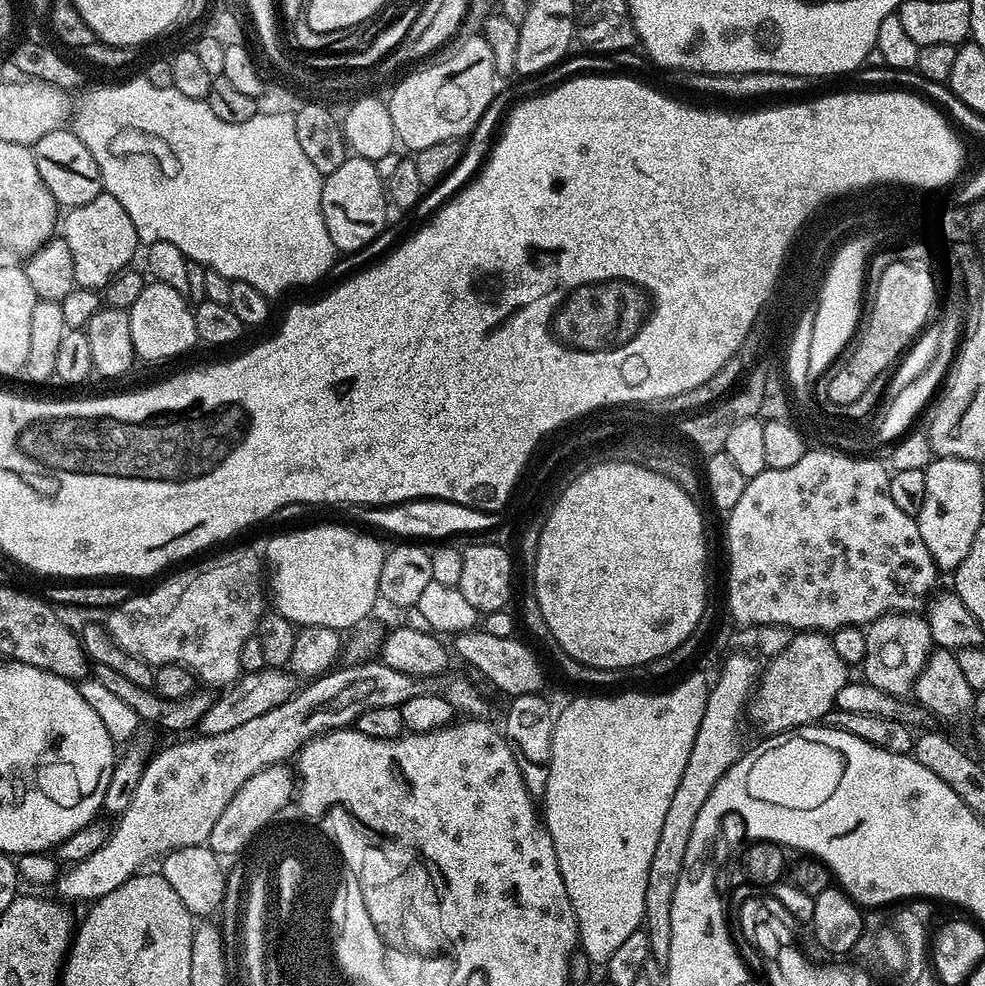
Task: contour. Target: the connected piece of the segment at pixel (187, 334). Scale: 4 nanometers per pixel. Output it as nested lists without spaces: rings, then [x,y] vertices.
[[[155,282],[145,283],[142,294],[132,303],[128,312],[130,318],[130,338],[134,338],[134,350],[143,360],[168,360],[180,356],[198,344],[196,327],[192,317],[193,309],[188,308],[185,293]]]

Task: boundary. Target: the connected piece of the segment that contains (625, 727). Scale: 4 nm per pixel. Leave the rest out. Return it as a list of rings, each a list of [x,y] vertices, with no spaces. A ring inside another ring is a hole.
[[[702,673],[688,676],[677,688],[669,692],[620,692],[617,696],[580,696],[572,700],[555,717],[552,736],[552,757],[549,758],[549,781],[542,797],[542,823],[554,842],[554,854],[558,858],[558,870],[562,870],[562,882],[566,882],[566,894],[570,894],[570,906],[576,915],[578,948],[593,965],[607,965],[610,954],[630,938],[630,934],[641,931],[646,906],[646,874],[650,874],[650,858],[662,835],[662,821],[666,810],[674,799],[674,790],[682,782],[682,770],[690,762],[690,750],[694,750],[694,738],[698,738],[698,726],[702,726],[702,714],[706,714],[706,702],[710,691],[710,680]]]

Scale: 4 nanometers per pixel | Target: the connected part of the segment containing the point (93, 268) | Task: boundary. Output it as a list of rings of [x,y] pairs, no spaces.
[[[106,191],[100,192],[98,198],[93,198],[91,202],[63,213],[62,238],[66,246],[70,246],[70,254],[74,258],[74,278],[78,288],[107,288],[117,274],[133,263],[136,248],[141,247],[138,230],[134,230],[130,214],[126,214],[118,198]]]

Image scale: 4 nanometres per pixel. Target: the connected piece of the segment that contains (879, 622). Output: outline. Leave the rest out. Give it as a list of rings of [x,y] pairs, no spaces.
[[[887,612],[877,618],[873,624],[866,628],[866,658],[862,665],[863,679],[870,686],[878,686],[887,696],[904,698],[915,689],[916,679],[922,674],[922,670],[928,665],[928,658],[934,651],[932,635],[927,619],[915,612]]]

